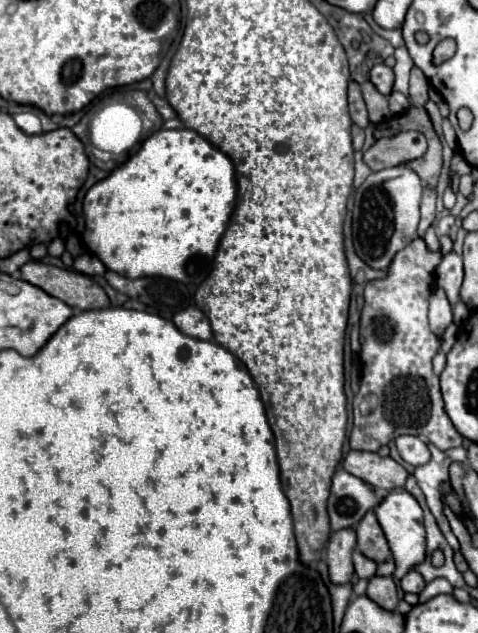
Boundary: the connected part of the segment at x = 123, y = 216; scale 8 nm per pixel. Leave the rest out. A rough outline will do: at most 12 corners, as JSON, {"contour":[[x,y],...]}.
{"contour":[[152,133],[84,197],[106,269],[200,285],[236,201],[230,159]]}

